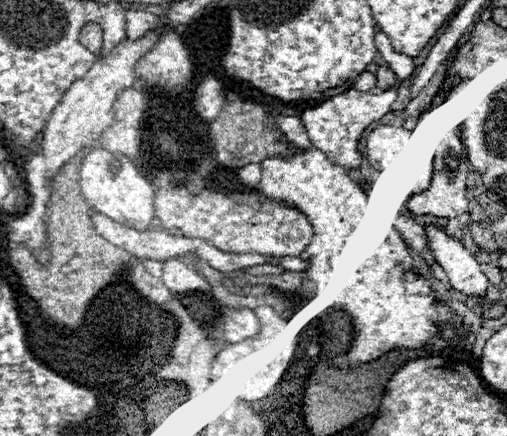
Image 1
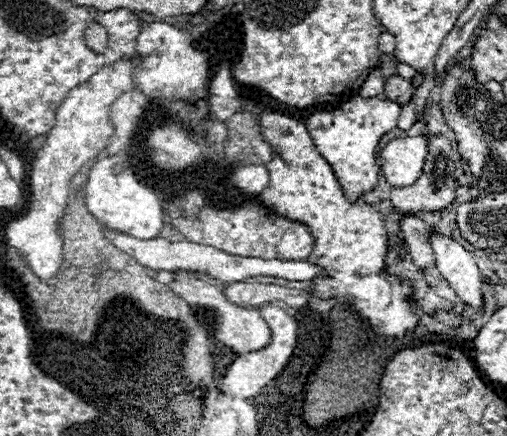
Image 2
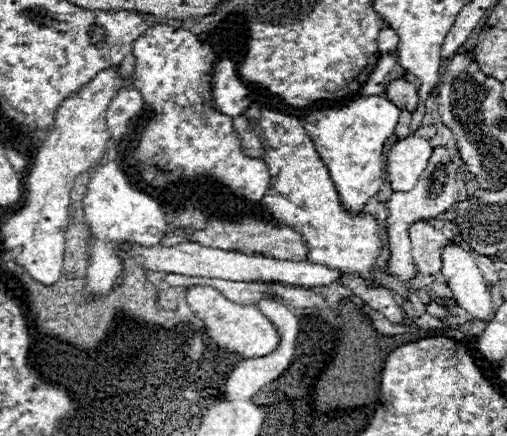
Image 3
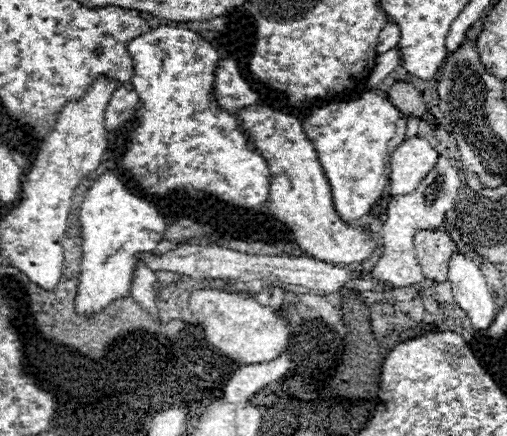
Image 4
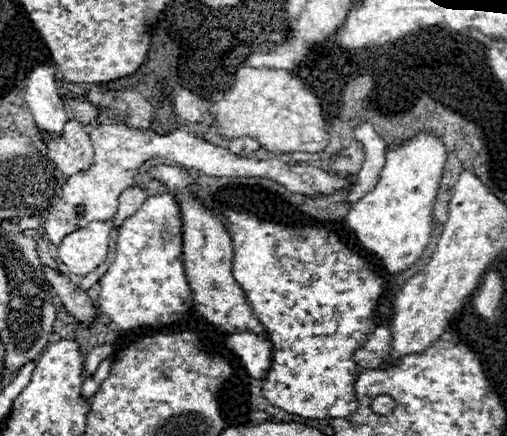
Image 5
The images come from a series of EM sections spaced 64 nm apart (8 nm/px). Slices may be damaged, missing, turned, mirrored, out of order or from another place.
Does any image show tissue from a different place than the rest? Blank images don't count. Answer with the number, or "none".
none

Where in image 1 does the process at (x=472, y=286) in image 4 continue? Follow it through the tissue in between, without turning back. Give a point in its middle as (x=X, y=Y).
(x=465, y=273)

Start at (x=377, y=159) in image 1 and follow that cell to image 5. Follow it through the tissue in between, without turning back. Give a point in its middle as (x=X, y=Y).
(x=83, y=250)

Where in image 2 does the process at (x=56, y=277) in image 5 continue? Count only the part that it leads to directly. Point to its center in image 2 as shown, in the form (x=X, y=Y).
(x=398, y=89)

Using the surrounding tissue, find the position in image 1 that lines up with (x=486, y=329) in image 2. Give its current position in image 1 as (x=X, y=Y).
(x=494, y=337)

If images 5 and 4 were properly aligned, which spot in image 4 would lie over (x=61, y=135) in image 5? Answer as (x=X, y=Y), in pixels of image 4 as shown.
(x=456, y=273)

